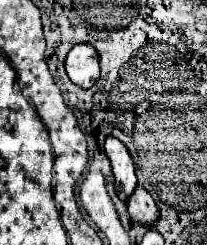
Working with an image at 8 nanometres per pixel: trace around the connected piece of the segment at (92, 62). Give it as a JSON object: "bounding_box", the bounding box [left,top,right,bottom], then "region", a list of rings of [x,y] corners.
{"bounding_box":[66,44,100,88],"region":[[[76,44],[66,56],[66,72],[80,88],[92,88],[100,78],[98,52],[90,44]]]}

